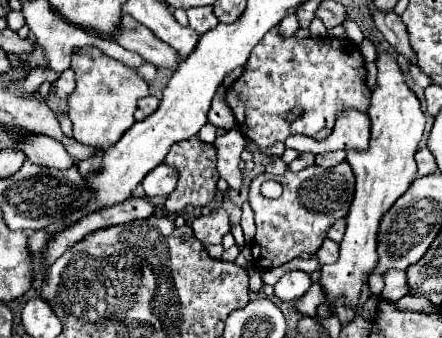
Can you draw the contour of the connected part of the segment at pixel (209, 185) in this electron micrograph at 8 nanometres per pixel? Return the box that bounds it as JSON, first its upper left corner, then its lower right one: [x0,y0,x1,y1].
[165,137,219,213]

